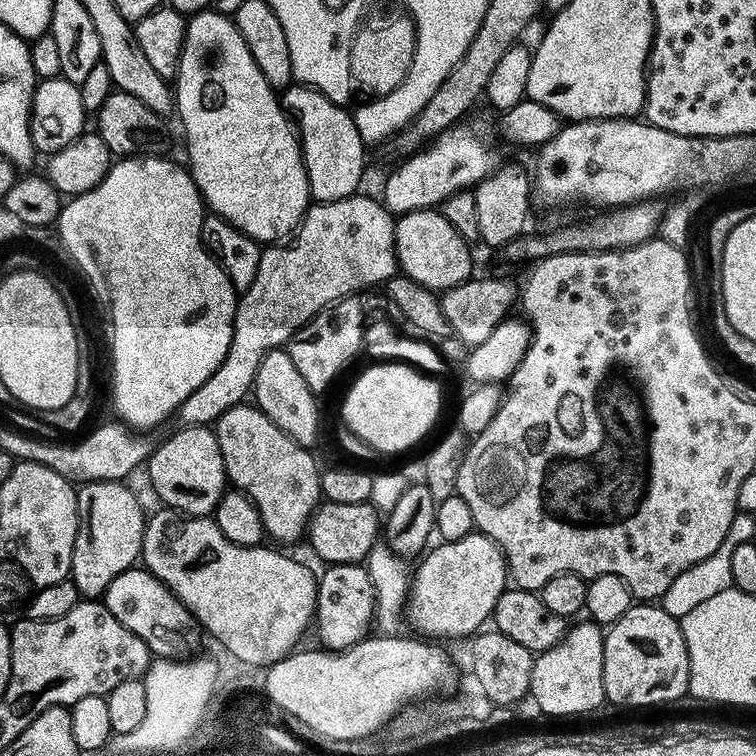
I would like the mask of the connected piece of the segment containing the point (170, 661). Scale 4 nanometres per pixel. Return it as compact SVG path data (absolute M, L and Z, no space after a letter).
M160 658L149 663L142 679L146 686L146 718L130 734L113 735L111 751L172 752L191 741L206 714L206 704L214 685L215 659L185 662L180 658Z

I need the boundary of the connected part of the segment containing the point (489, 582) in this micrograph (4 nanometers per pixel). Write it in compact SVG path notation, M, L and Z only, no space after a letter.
M473 530L470 534L466 534L466 538L458 538L457 540L446 540L437 543L437 548L429 547L427 551L419 557L420 565L414 568L410 576L410 587L408 590L408 599L406 601L406 612L412 620L424 632L429 632L429 637L438 638L434 636L466 636L471 637L473 634L479 633L492 620L492 611L495 610L498 604L498 598L509 587L510 577L508 574L508 564L504 561L504 556L500 553L500 548L489 536L484 536L480 532Z

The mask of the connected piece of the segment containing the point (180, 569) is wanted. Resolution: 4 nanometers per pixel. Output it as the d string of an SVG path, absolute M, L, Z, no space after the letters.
M175 510L160 511L164 512L156 512L153 516L151 513L144 525L140 551L143 567L153 572L191 610L203 631L207 635L209 632L223 651L247 662L267 666L293 651L316 614L317 573L269 546L243 548L230 542L230 538L218 530L215 519L206 516L185 518Z

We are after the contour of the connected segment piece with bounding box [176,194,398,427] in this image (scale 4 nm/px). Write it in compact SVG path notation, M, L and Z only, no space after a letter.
M364 195L348 196L334 203L311 203L290 243L269 245L261 251L257 277L237 299L231 342L225 358L218 370L177 408L176 414L183 427L213 425L222 413L251 393L258 366L266 352L283 347L302 325L329 304L355 295L366 286L381 285L397 273L395 215L379 199Z

